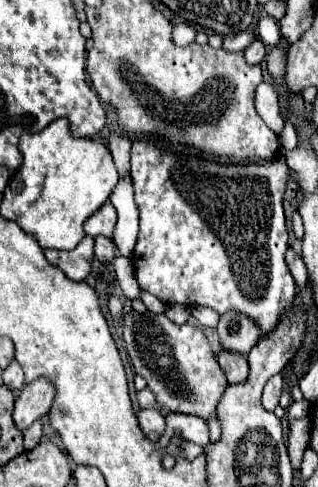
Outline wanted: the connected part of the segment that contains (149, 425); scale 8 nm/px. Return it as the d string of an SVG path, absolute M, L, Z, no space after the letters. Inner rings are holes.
M147 408L147 410L139 410L137 414L137 420L139 420L139 426L143 430L143 434L149 438L149 440L159 440L163 430L165 430L165 418L155 410L155 408Z

